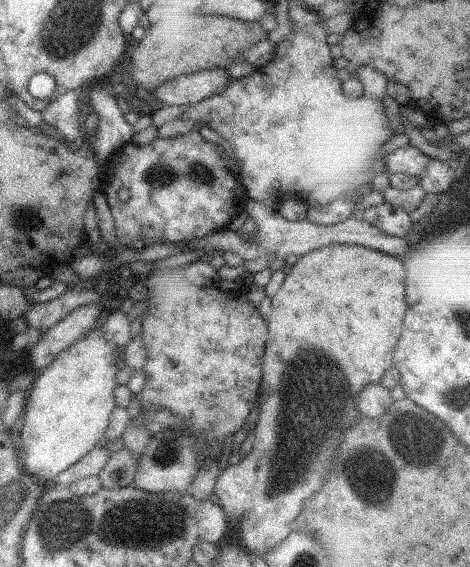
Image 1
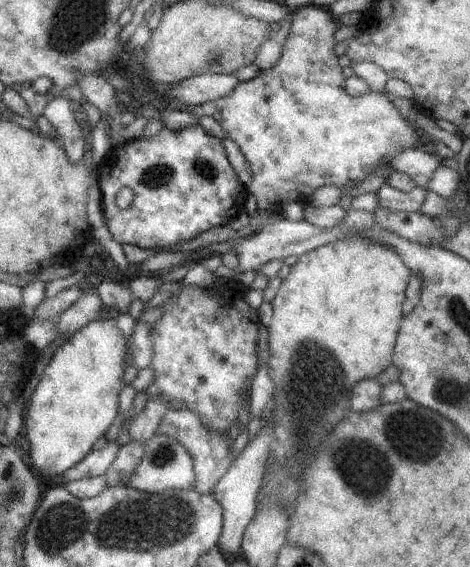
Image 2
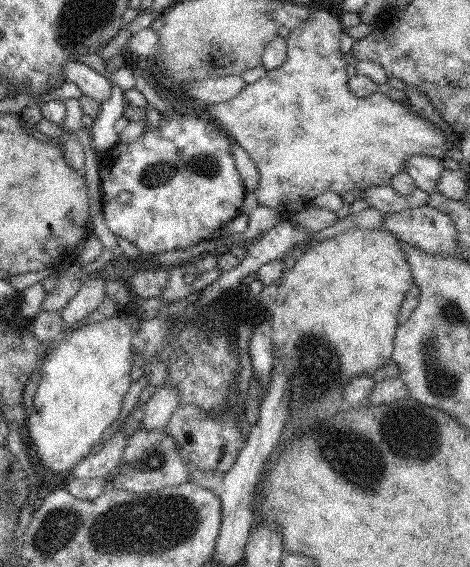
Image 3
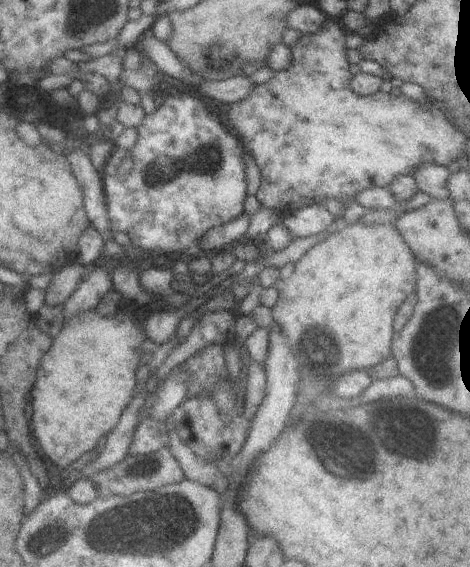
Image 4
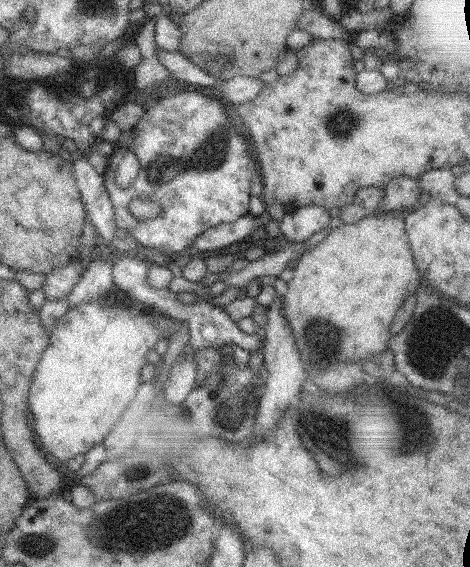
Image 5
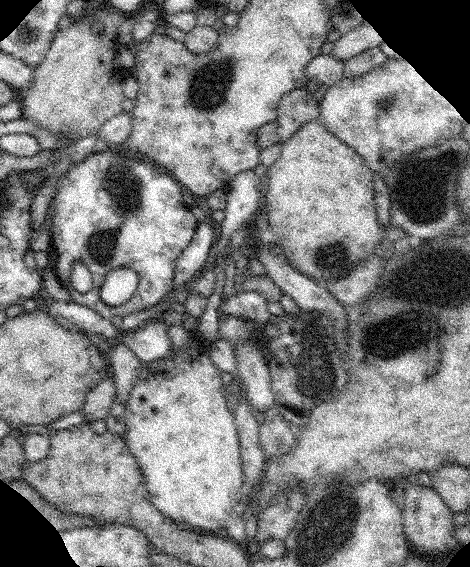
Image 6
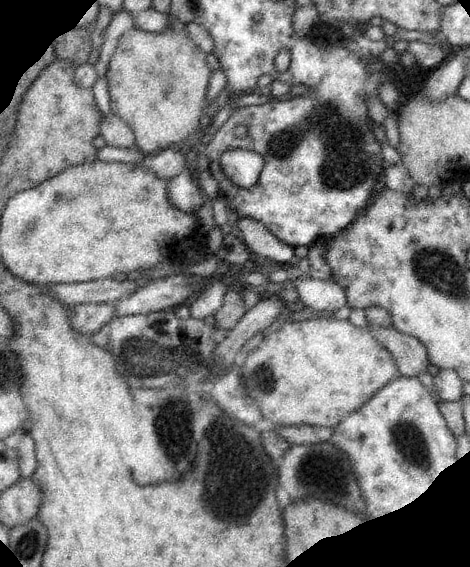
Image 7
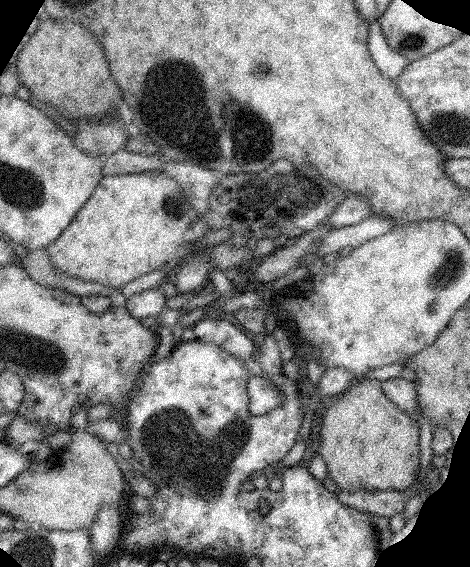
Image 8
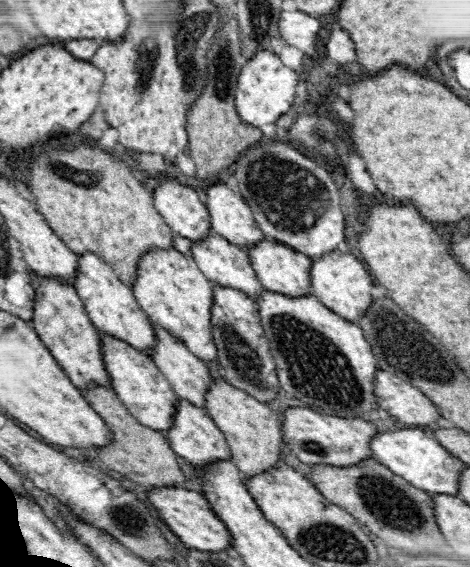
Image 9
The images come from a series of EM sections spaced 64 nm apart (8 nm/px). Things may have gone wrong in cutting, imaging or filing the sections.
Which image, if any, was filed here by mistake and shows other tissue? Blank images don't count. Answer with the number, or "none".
9

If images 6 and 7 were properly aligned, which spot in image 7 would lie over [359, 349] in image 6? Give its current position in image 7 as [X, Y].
[165, 405]

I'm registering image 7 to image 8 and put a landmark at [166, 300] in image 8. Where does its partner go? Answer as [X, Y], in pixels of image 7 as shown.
[306, 290]

